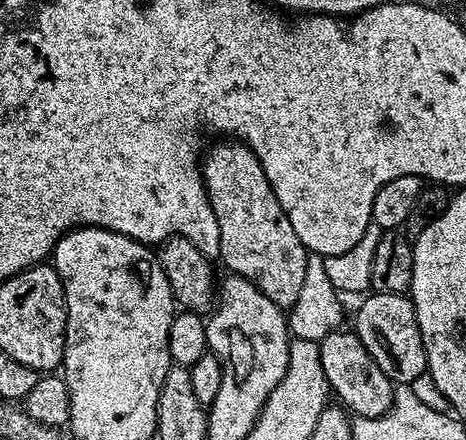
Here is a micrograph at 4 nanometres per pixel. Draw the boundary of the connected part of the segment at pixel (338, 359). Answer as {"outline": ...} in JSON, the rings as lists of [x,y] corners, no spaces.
{"outline":[[[338,329],[318,342],[321,353],[321,369],[327,378],[328,388],[333,392],[340,404],[352,416],[360,419],[376,419],[391,407],[395,396],[396,384],[390,377],[381,373],[381,369],[373,361],[373,357],[365,349],[354,330]]]}

